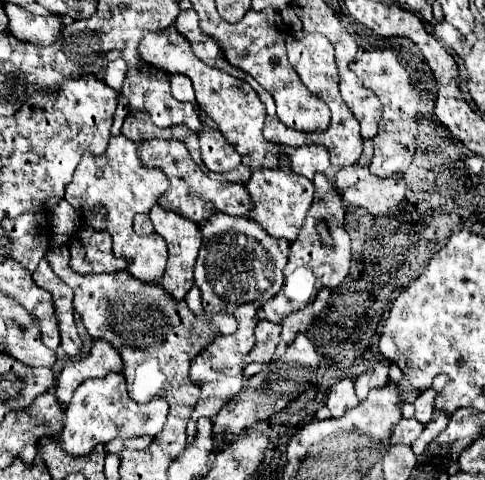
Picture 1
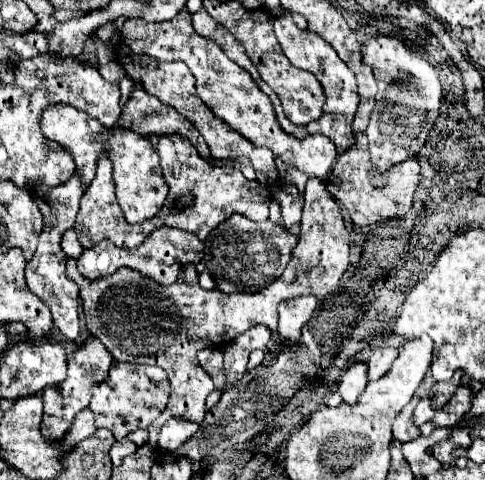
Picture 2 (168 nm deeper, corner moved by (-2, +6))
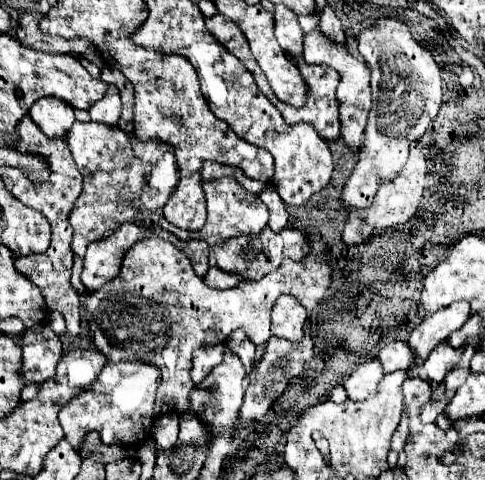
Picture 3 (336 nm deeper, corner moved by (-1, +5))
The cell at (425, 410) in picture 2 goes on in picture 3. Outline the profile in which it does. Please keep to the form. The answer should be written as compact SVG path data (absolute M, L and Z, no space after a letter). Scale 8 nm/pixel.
M441 383L434 389L430 399L420 410L420 418L423 423L434 423L436 418L442 414L449 403L445 397L445 385Z

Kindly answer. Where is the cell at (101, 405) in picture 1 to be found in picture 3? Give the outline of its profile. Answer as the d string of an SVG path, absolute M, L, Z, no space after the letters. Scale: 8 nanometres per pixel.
M107 362L103 374L99 374L95 386L83 392L75 402L69 402L59 412L59 422L63 426L65 438L79 448L79 442L89 430L97 430L105 444L133 444L141 446L151 438L153 426L153 404L157 388L161 384L161 372L145 362Z

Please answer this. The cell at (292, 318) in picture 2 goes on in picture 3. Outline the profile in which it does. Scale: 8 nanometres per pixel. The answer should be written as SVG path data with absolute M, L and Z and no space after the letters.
M295 296L277 298L273 306L271 334L291 342L301 342L305 320L307 320L307 310L301 306L301 302Z

